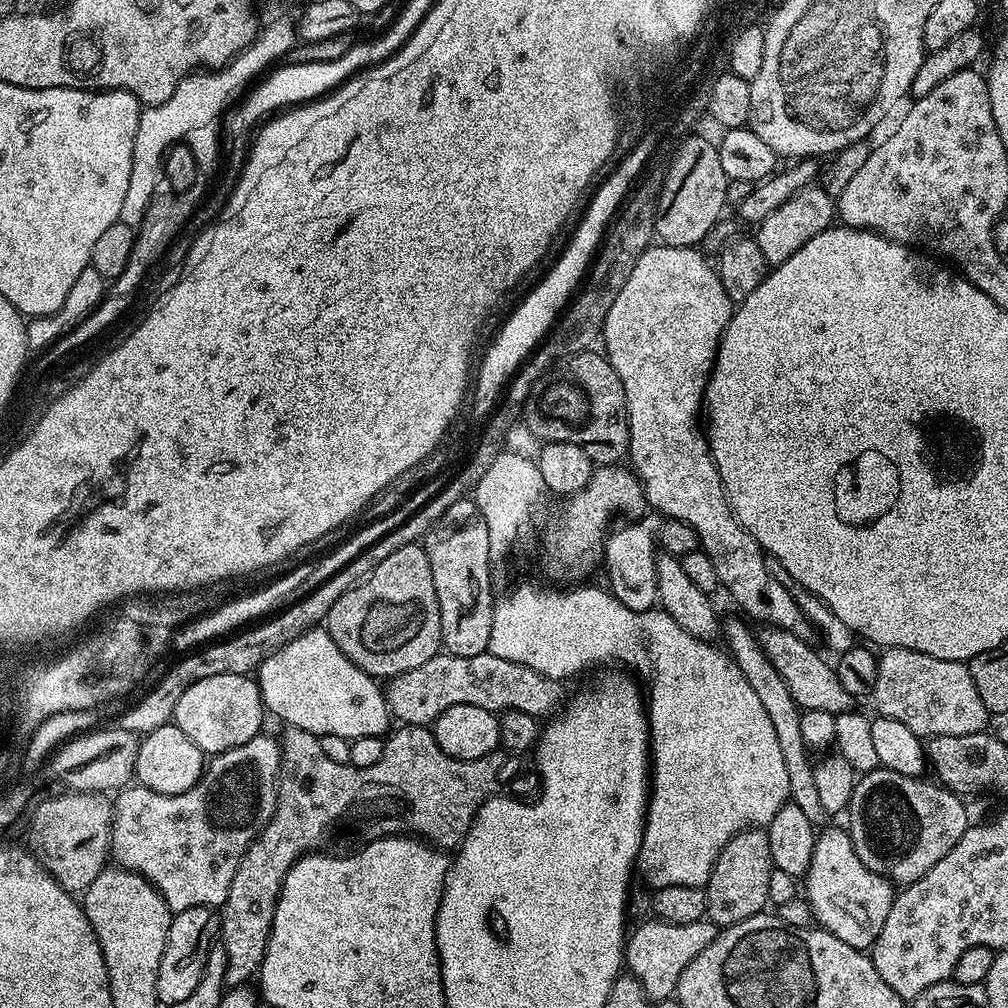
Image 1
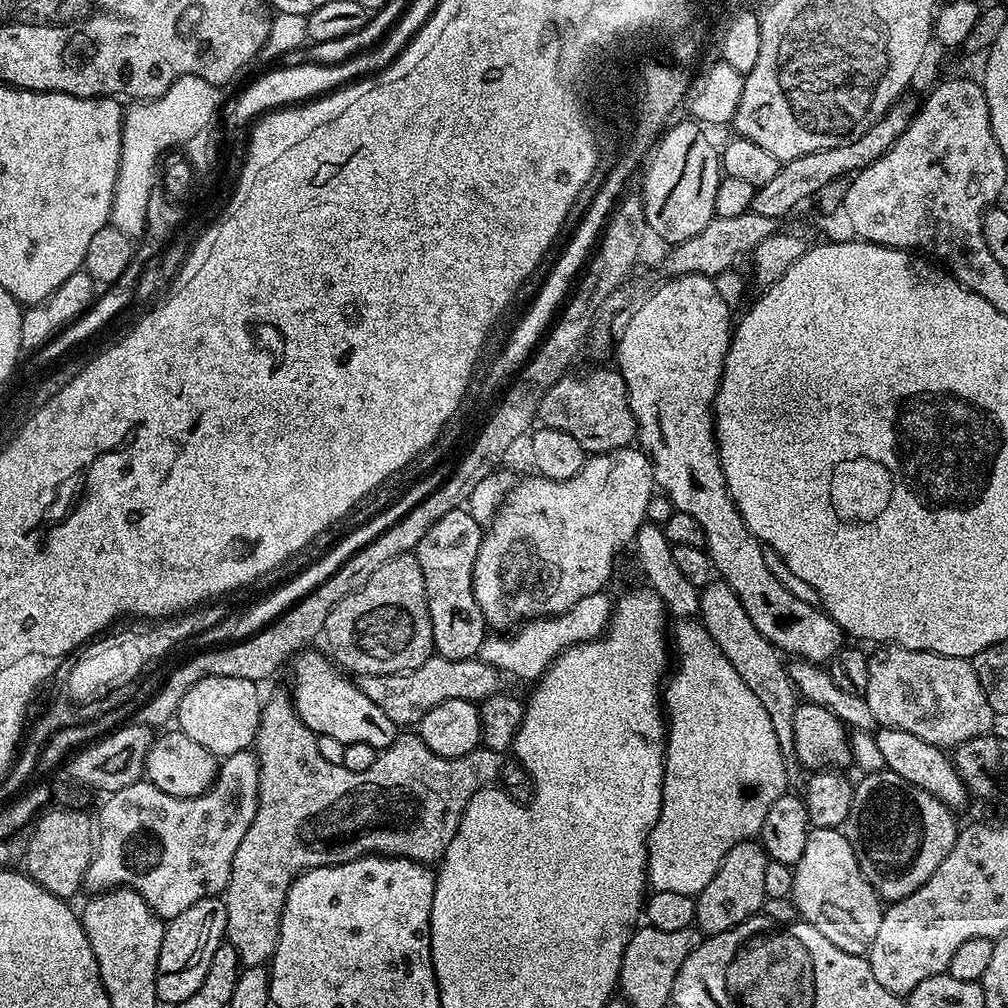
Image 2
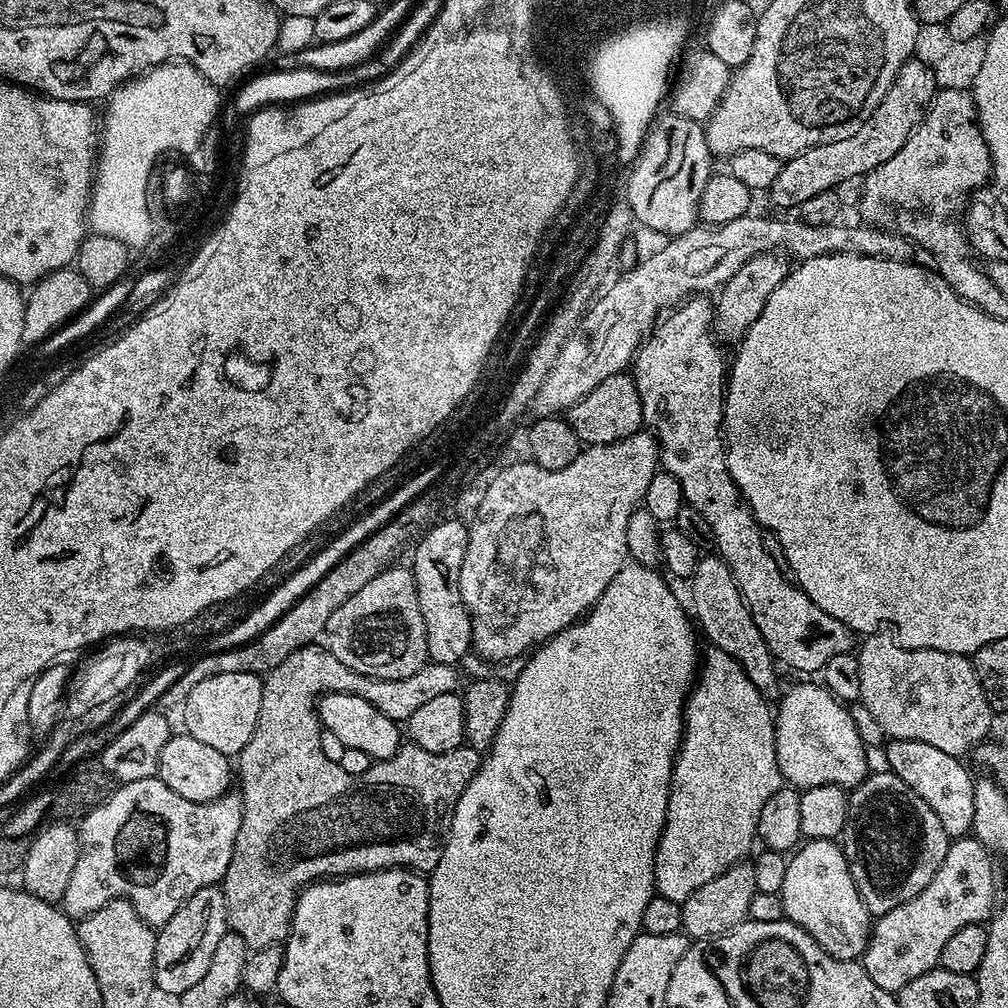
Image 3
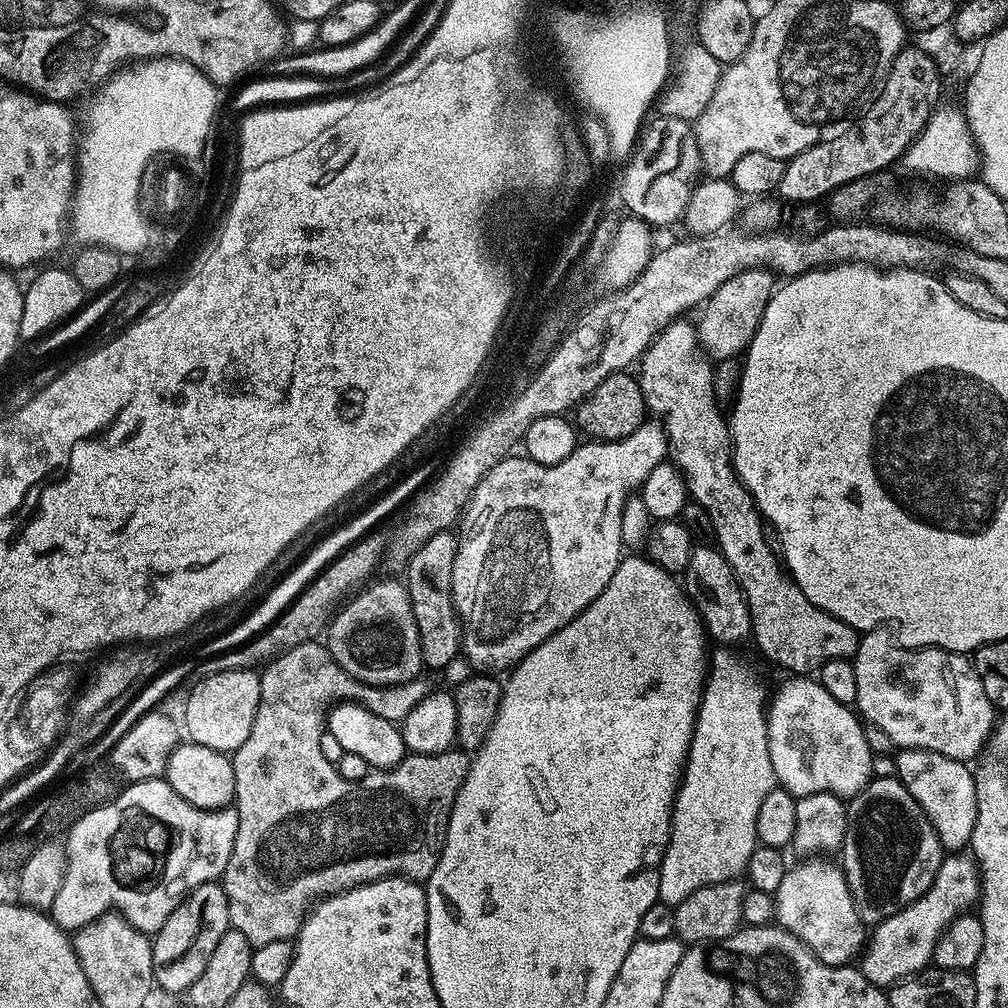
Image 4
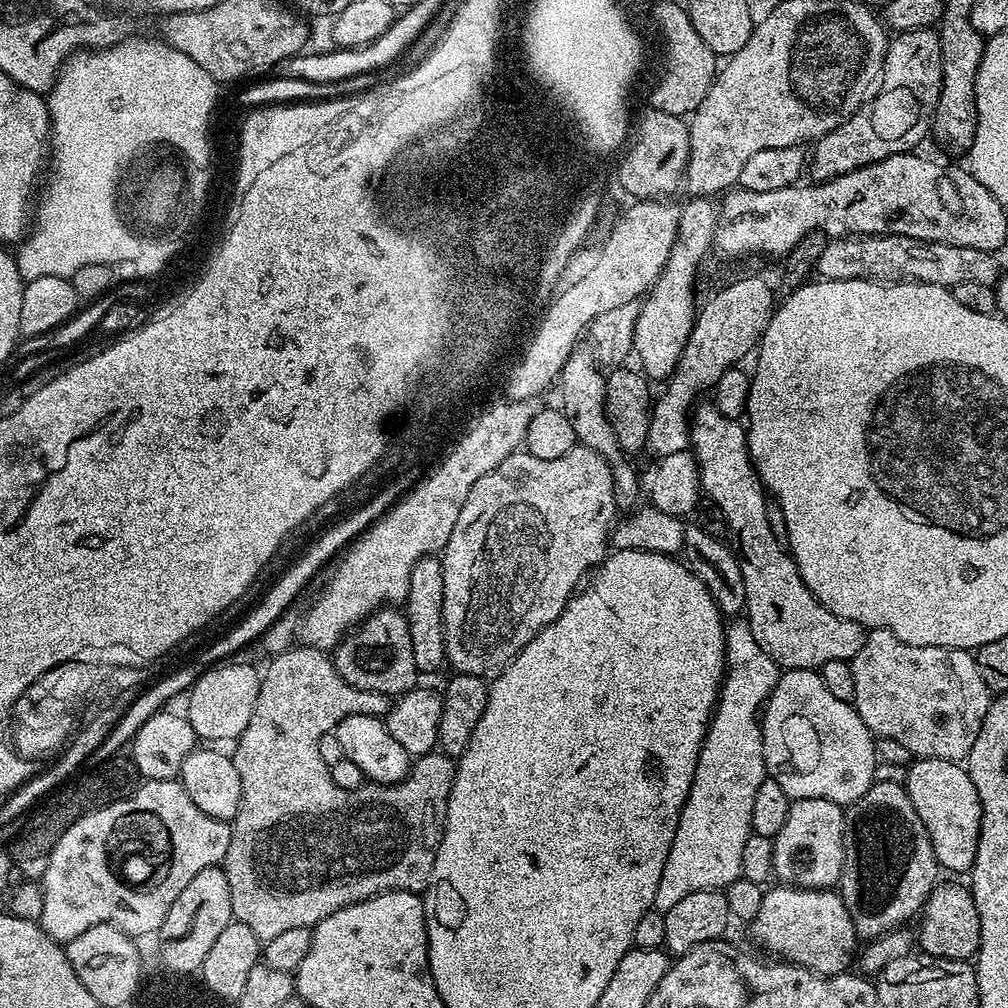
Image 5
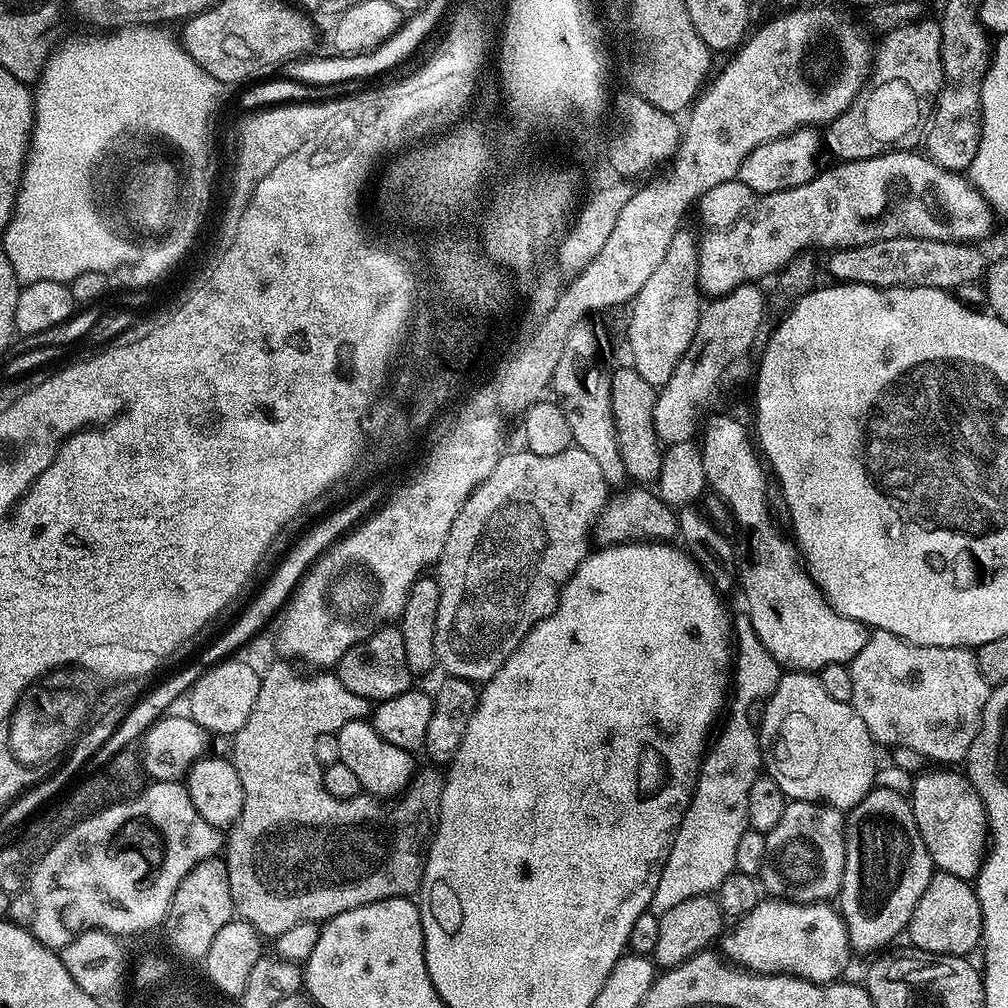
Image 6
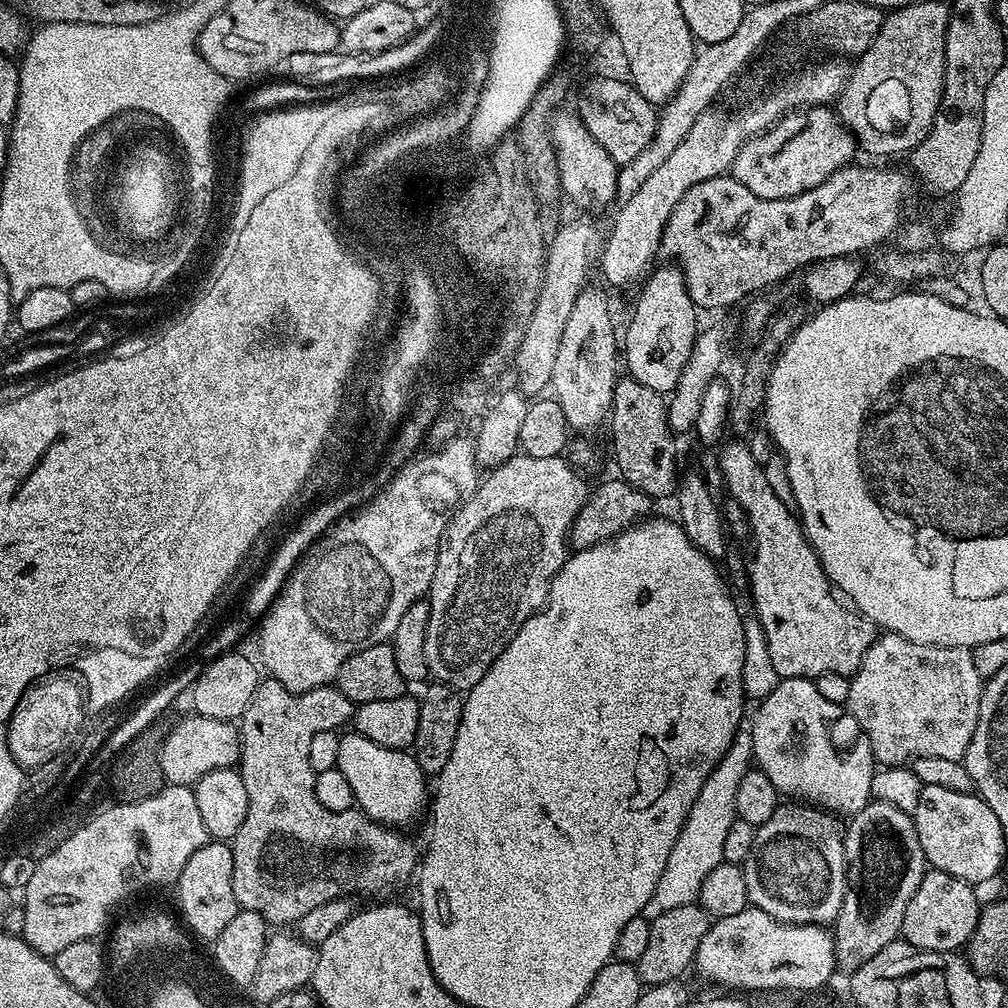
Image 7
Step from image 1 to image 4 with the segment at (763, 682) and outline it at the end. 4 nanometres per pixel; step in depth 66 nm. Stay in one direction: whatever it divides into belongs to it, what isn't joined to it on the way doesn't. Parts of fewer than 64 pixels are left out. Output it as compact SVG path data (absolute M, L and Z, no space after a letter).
M697 545L691 554L689 573L701 585L701 600L698 607L701 611L705 631L709 637L720 644L735 644L751 633L752 617L749 614L748 600L744 596L740 582L735 578L735 572L719 549L711 545Z

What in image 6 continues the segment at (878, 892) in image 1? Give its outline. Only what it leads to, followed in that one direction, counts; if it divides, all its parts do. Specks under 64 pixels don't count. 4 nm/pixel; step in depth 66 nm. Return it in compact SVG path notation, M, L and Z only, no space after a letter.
M764 898L758 906L754 906L754 910L739 917L733 924L736 925L733 928L731 925L718 940L721 948L719 951L733 965L749 972L801 976L811 984L830 984L843 977L840 975L848 964L848 952L850 953L848 932L845 930L843 916L831 903L794 904L779 898Z

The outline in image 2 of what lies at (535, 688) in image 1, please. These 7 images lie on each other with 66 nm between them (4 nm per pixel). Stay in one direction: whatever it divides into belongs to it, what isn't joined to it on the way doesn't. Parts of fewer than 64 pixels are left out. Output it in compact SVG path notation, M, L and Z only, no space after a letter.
M433 654L429 660L422 662L422 666L409 672L386 674L385 676L382 674L356 676L354 682L362 690L362 694L377 701L380 707L386 710L386 696L441 696L444 700L462 698L479 702L501 691L500 680L502 681L501 673L479 658L451 660Z

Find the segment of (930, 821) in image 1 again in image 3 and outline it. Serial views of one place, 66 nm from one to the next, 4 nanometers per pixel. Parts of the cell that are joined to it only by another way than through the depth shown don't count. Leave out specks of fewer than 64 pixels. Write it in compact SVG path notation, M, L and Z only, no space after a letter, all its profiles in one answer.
M893 772L871 773L857 788L851 789L848 796L848 820L842 833L844 856L848 859L850 874L854 878L854 886L858 886L858 894L866 906L866 910L874 918L885 916L894 906L902 906L902 902L910 902L934 878L938 866L946 858L946 850L950 837L942 830L942 822L938 822L938 814L926 806L924 799L902 778Z

